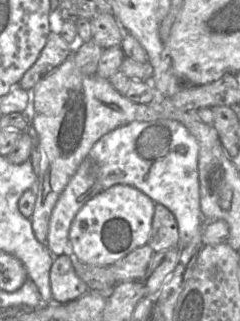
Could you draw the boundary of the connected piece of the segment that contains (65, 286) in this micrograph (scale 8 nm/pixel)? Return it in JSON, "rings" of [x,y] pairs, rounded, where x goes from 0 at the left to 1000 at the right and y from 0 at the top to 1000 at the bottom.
{"rings":[[[296,788],[225,807],[208,841],[208,888],[217,928],[246,944],[308,938],[371,907],[358,882],[308,841]]]}

